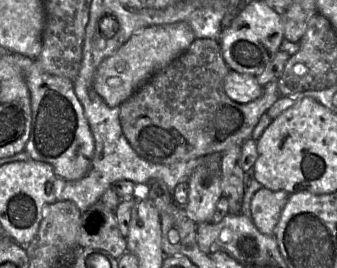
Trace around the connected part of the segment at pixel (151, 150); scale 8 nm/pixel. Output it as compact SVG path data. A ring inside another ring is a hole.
M195 38L189 48L170 64L156 72L140 89L120 105L120 122L128 142L142 158L157 164L178 162L222 153L233 145L242 146L252 138L252 132L262 114L281 96L278 81L263 86L262 95L249 103L231 99L224 89L230 67L225 62L219 41L211 38Z

